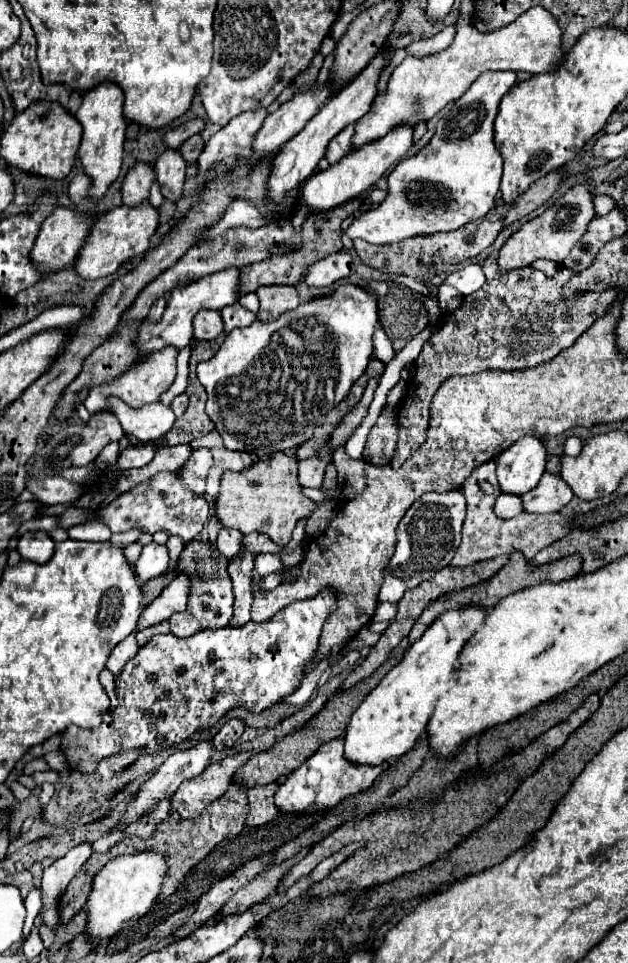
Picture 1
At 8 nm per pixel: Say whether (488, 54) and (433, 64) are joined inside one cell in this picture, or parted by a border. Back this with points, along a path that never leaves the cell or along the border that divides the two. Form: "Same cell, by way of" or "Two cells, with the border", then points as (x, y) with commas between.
Same cell, by way of (477, 61)

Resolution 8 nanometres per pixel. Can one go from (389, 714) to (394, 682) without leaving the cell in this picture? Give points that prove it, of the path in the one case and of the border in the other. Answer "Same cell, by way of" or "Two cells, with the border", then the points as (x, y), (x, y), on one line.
Same cell, by way of (390, 698)

